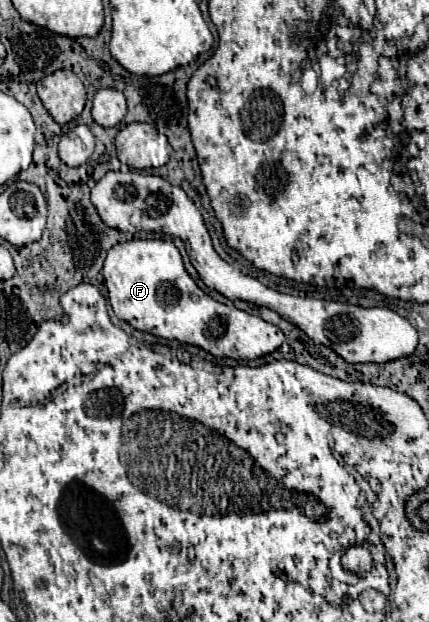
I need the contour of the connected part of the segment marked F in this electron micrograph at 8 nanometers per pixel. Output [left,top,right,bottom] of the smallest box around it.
[104,240,284,360]

